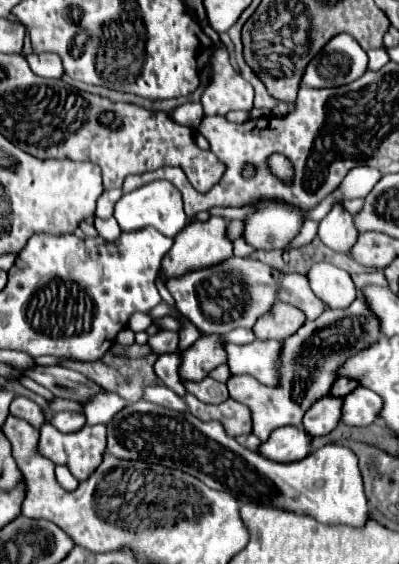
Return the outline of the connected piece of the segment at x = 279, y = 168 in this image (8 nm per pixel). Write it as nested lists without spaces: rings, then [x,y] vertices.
[[[275,154],[275,156],[271,156],[271,158],[269,158],[269,168],[273,170],[273,174],[281,176],[283,180],[285,180],[285,178],[289,178],[289,176],[293,174],[293,168],[291,168],[289,160],[287,160],[287,158],[283,158],[283,156],[279,156],[279,154]]]

